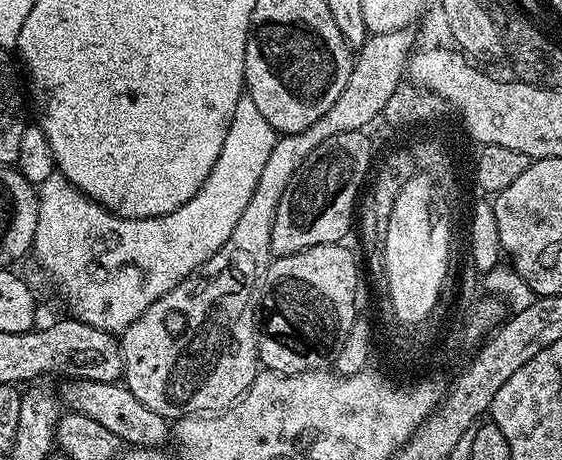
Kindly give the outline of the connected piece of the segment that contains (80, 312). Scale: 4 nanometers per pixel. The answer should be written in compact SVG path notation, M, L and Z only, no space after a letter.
M242 95L239 103L235 103L235 115L231 119L231 127L227 131L227 139L223 139L223 151L219 151L219 159L215 159L215 167L211 167L211 175L207 175L203 187L199 187L196 195L191 199L187 199L187 203L183 203L183 207L179 207L162 217L148 217L147 219L120 217L109 212L99 203L95 203L87 195L83 195L83 191L75 188L61 173L54 171L48 179L43 179L43 183L36 186L37 222L35 223L35 235L33 236L31 253L32 256L37 256L37 261L45 268L46 275L57 284L58 291L65 296L65 301L69 304L70 311L73 312L70 314L76 320L83 323L91 323L91 327L102 329L114 335L120 335L124 333L127 327L131 327L131 323L135 323L135 319L139 319L139 315L143 315L143 311L147 311L147 307L151 307L151 303L155 303L163 295L167 295L167 291L174 289L182 279L190 277L204 261L211 259L211 255L215 255L215 251L219 251L219 247L223 247L225 237L231 235L231 231L235 231L235 223L239 223L239 215L243 211L243 207L247 207L247 199L251 199L251 191L255 191L259 175L263 172L263 163L267 163L267 155L271 155L271 147L275 147L278 136L277 130L271 127L271 123L267 123L267 119L263 119L263 115L259 112L259 107L255 107L253 100L248 95Z

